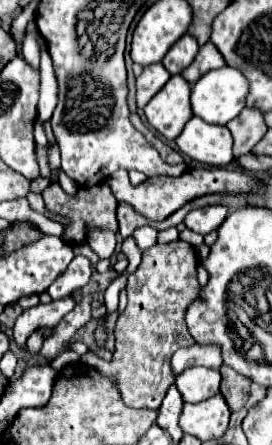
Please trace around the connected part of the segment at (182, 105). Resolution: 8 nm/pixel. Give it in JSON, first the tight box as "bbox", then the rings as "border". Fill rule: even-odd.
{"bbox":[145,76,193,140],"border":[[[171,76],[169,82],[161,88],[161,92],[157,96],[153,96],[151,102],[145,106],[147,122],[167,140],[175,140],[181,134],[183,126],[193,118],[189,96],[191,96],[191,86],[187,84],[187,80],[183,76]]]}

